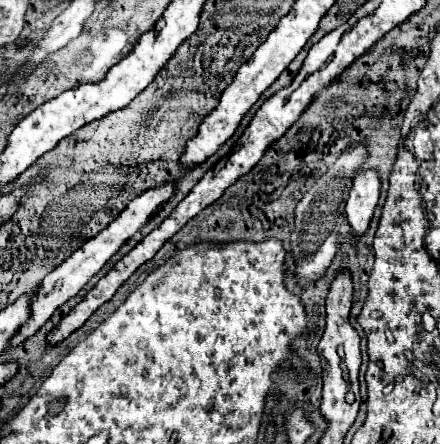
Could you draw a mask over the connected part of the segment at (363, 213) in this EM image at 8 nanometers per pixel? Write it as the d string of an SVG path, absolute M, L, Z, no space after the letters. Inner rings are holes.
M366 170L360 176L356 176L356 184L352 186L352 192L346 202L346 218L350 224L350 236L358 240L364 236L364 232L370 226L370 220L374 216L374 208L378 204L380 194L380 178L376 170Z

